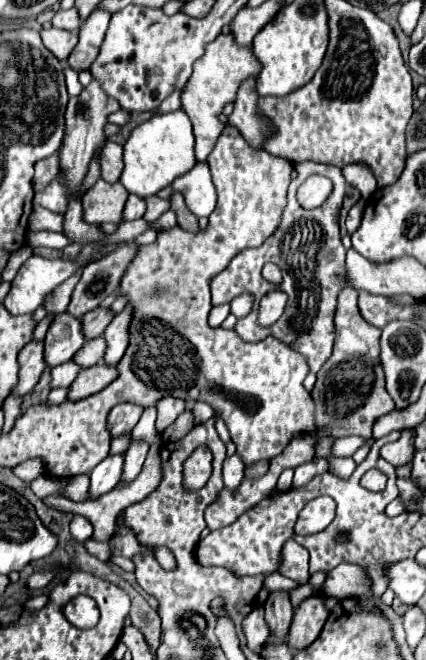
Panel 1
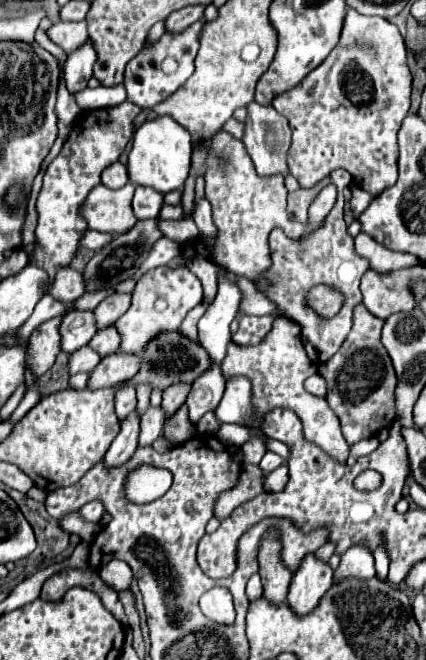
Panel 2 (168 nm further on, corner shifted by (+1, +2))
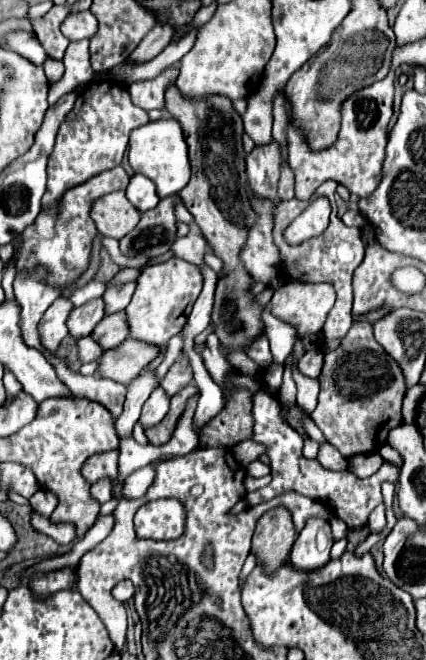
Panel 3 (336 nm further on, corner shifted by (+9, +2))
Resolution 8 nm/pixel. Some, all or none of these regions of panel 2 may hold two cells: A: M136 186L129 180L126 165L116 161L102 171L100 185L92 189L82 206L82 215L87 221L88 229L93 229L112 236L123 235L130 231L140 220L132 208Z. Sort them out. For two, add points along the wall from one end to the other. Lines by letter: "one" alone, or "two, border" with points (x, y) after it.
A: two, border (129, 182), (114, 189), (102, 183), (100, 184)

